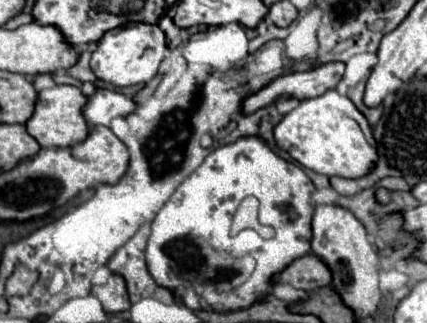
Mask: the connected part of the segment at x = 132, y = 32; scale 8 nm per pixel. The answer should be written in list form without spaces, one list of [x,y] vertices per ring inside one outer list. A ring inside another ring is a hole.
[[[128,23],[124,27],[108,31],[100,43],[98,49],[92,53],[90,67],[94,75],[106,83],[112,83],[116,87],[128,87],[136,83],[148,83],[160,69],[160,63],[164,61],[166,53],[166,35],[158,25],[150,23]]]

